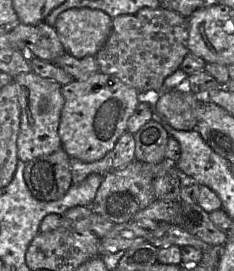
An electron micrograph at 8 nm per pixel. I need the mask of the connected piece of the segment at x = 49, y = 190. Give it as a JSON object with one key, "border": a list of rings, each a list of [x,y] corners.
{"border":[[[61,148],[25,164],[24,180],[35,199],[49,202],[58,200],[66,194],[72,185],[69,160],[70,157]]]}

